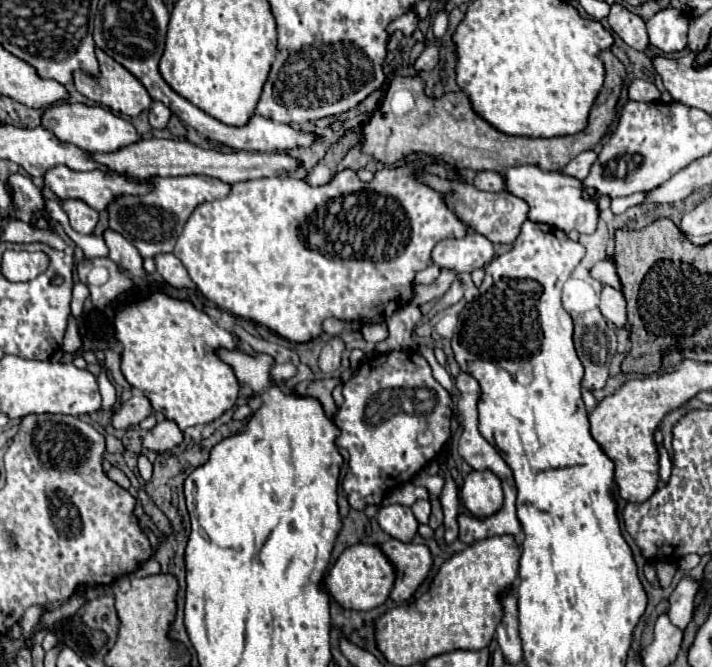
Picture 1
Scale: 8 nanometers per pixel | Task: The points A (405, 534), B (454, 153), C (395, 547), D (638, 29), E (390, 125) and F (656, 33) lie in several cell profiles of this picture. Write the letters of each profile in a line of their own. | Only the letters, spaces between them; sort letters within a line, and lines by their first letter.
A
B E
C
D
F

